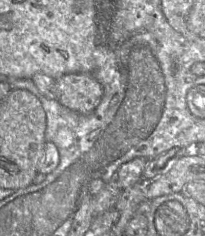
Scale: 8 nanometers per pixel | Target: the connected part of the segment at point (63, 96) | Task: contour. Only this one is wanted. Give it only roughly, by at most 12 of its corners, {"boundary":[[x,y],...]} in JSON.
{"boundary":[[90,73],[56,80],[58,102],[82,115],[102,100]]}

